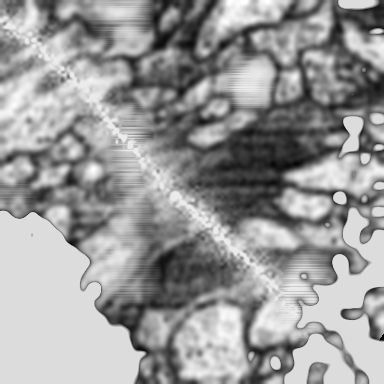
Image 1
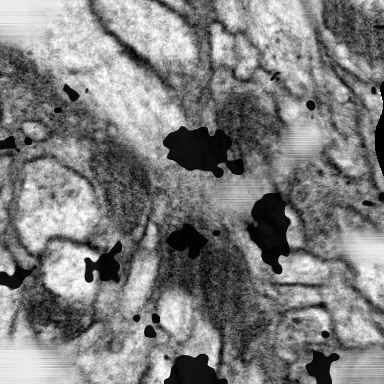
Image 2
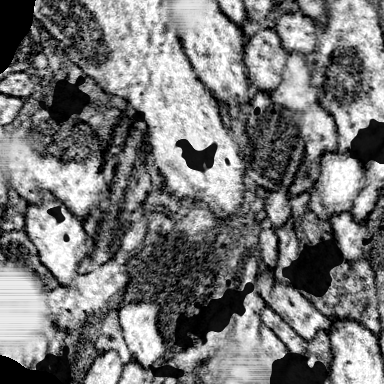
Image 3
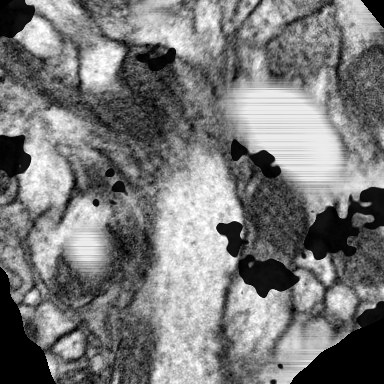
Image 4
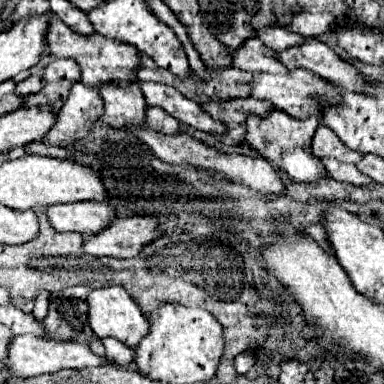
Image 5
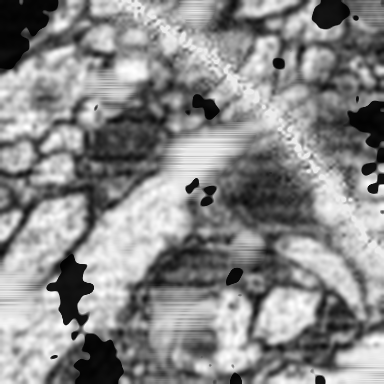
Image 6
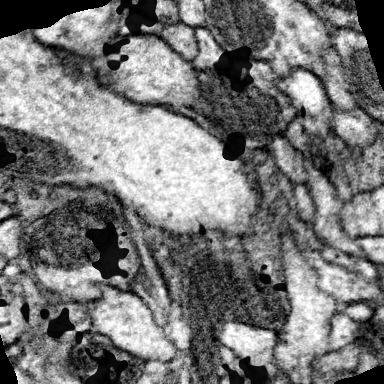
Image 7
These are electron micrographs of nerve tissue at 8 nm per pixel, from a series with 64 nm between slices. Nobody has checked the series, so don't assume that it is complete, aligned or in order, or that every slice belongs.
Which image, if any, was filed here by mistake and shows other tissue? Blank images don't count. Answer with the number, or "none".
none

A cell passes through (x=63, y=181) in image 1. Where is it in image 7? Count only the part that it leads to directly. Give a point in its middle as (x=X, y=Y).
(x=185, y=41)

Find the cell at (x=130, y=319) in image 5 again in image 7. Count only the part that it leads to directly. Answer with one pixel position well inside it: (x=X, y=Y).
(x=127, y=321)

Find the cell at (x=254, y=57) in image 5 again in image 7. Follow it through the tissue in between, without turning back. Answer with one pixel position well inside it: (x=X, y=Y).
(x=355, y=128)

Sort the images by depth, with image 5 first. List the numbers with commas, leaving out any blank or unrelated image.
5, 1, 2, 6, 3, 4, 7

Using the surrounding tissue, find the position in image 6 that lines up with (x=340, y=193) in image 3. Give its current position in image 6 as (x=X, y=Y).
(x=149, y=59)

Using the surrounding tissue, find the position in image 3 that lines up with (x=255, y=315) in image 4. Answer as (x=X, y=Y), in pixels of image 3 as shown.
(x=213, y=48)

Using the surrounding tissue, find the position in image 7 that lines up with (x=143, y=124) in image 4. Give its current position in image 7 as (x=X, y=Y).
(x=207, y=273)

